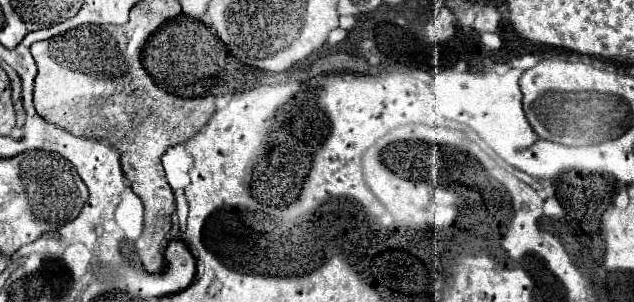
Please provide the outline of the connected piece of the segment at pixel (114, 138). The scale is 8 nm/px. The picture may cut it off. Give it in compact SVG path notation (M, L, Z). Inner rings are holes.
M88 26L68 30L52 40L34 42L30 48L38 64L38 76L34 80L34 106L44 120L66 128L74 136L108 140L122 154L122 170L132 182L134 194L140 196L144 204L144 232L134 244L136 254L140 256L146 272L156 274L164 268L160 244L172 226L170 218L174 214L174 194L166 182L160 158L170 146L184 144L188 138L196 136L202 126L206 126L214 114L214 96L180 98L154 86L152 78L146 70L142 70L136 46L130 48L130 56L112 54L114 50L126 52L126 40L124 36L120 38L122 40L114 46L110 44L110 54L108 50L88 50ZM94 68L102 72L106 70L106 76L92 74Z

